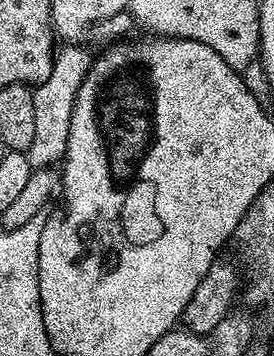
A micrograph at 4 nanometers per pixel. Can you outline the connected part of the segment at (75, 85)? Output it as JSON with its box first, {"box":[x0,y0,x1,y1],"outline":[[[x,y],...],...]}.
{"box":[26,45,93,169],"outline":[[[83,45],[60,46],[49,77],[45,77],[45,81],[38,84],[33,90],[35,131],[33,133],[33,145],[29,145],[29,149],[26,151],[27,160],[33,169],[50,168],[66,156],[75,98],[81,89],[84,77],[87,76],[87,70],[93,62],[93,55],[79,46]]]}

